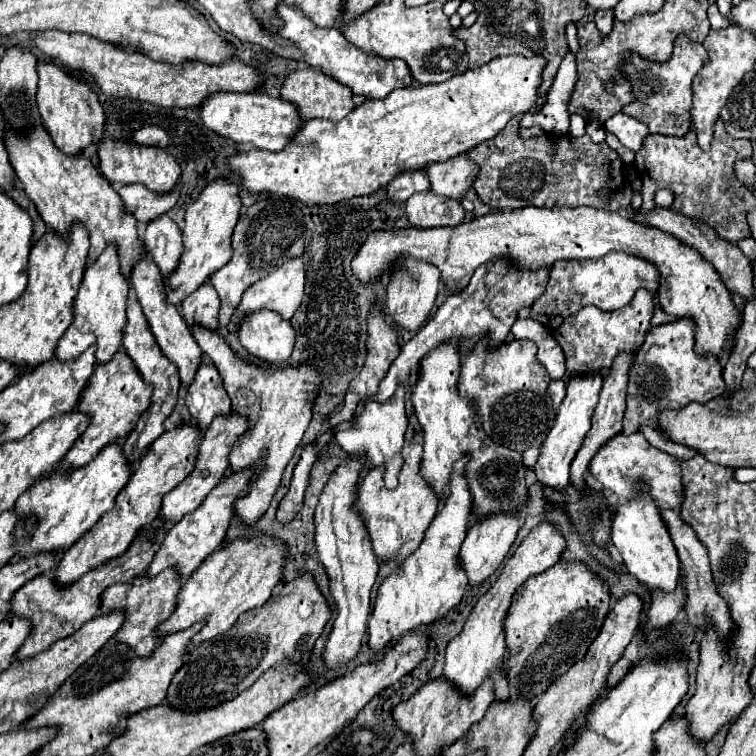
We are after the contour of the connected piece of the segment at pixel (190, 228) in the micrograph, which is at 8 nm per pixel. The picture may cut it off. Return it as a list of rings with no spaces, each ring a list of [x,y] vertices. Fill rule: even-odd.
[[[222,177],[208,183],[204,191],[198,195],[198,199],[192,205],[188,205],[186,225],[182,229],[184,253],[178,269],[166,279],[168,303],[178,307],[184,301],[184,297],[196,291],[212,273],[216,273],[222,265],[228,263],[228,259],[232,257],[232,231],[238,223],[240,207],[242,201],[238,195],[238,185]]]

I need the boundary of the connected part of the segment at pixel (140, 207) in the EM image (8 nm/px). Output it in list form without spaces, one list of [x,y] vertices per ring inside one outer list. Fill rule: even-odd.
[[[124,185],[118,191],[118,195],[122,197],[124,207],[130,213],[134,213],[136,221],[148,223],[158,215],[168,213],[176,205],[180,197],[180,189],[182,185],[176,185],[172,193],[152,193],[150,189],[144,189],[144,185]]]

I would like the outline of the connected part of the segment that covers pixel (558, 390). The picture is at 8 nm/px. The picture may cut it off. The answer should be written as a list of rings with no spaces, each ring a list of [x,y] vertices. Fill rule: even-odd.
[[[559,379],[557,380],[557,385],[549,385],[547,391],[550,393],[552,401],[554,401],[554,407],[558,409],[560,403],[562,403],[562,399],[566,395],[566,384],[563,380]]]

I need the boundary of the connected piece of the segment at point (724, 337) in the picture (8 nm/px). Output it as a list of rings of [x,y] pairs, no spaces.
[[[524,207],[488,213],[456,227],[376,231],[356,253],[352,271],[362,283],[368,283],[370,279],[380,277],[384,267],[390,267],[400,255],[408,253],[414,259],[424,259],[426,263],[438,267],[446,287],[462,291],[472,273],[482,263],[488,263],[496,257],[510,257],[516,265],[536,271],[540,267],[552,267],[560,259],[600,259],[610,251],[630,253],[654,263],[660,271],[660,289],[666,289],[666,293],[656,295],[660,307],[674,317],[694,319],[696,353],[702,357],[722,359],[728,341],[736,339],[736,333],[742,325],[742,315],[734,307],[732,297],[728,289],[724,289],[716,269],[712,269],[712,265],[708,265],[700,253],[670,233],[640,225],[616,211],[594,207]]]

